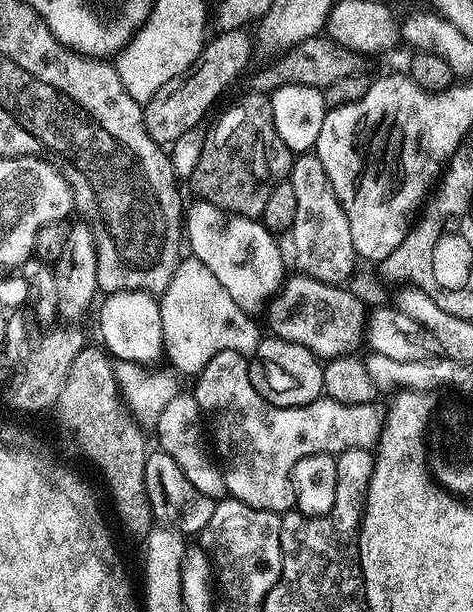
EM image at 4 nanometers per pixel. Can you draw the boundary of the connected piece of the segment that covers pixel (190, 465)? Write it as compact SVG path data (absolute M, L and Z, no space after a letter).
M179 393L164 405L164 413L160 413L156 420L158 426L158 443L157 446L168 453L184 469L184 477L200 489L208 497L215 501L221 500L227 494L225 474L216 462L215 456L208 450L208 443L202 440L202 427L204 431L204 416L198 409L198 403L195 401L193 394Z

